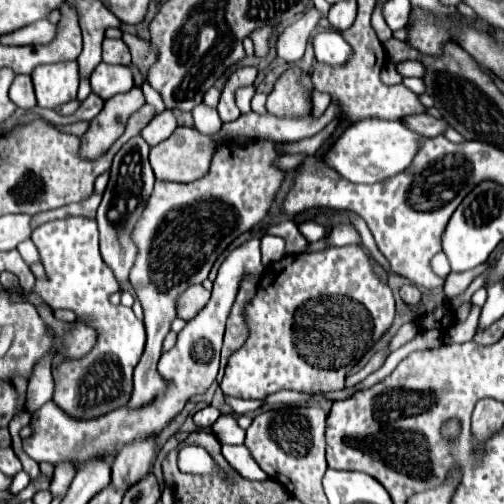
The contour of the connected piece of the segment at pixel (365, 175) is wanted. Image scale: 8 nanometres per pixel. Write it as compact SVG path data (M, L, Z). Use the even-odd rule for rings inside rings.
M359 120L351 124L331 146L331 152L325 158L325 164L335 168L343 178L355 184L375 184L379 180L387 180L405 172L419 152L423 136L409 130L403 122L385 122L385 120Z

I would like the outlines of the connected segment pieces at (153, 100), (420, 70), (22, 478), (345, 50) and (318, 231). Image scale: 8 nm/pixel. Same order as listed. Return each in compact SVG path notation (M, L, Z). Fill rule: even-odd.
M144 82L141 86L146 102L153 104L157 114L159 114L165 110L165 105L160 94L152 88L153 87L148 82Z
M419 60L398 63L396 68L398 72L403 72L403 76L419 76L419 78L425 76L425 66Z
M21 470L21 472L17 473L11 482L11 486L9 486L9 492L13 492L13 494L17 494L17 492L21 492L21 490L25 489L30 483L29 475L25 472L25 470Z
M339 32L315 34L313 46L315 46L317 62L323 62L327 66L345 66L353 56L351 46L343 40Z
M305 222L305 224L301 224L299 226L299 230L301 230L301 234L309 240L309 242L315 242L315 240L321 240L321 238L325 238L325 226L323 224L317 224L317 222Z

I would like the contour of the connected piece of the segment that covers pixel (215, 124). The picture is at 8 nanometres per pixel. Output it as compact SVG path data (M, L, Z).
M197 104L193 108L193 118L195 118L195 128L203 134L213 134L217 132L217 128L221 128L221 118L217 114L215 108L209 108L207 104Z

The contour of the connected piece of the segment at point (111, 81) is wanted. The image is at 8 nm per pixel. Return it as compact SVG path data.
M101 62L91 74L91 88L103 100L109 100L121 92L129 92L133 86L135 82L129 66L111 66Z

